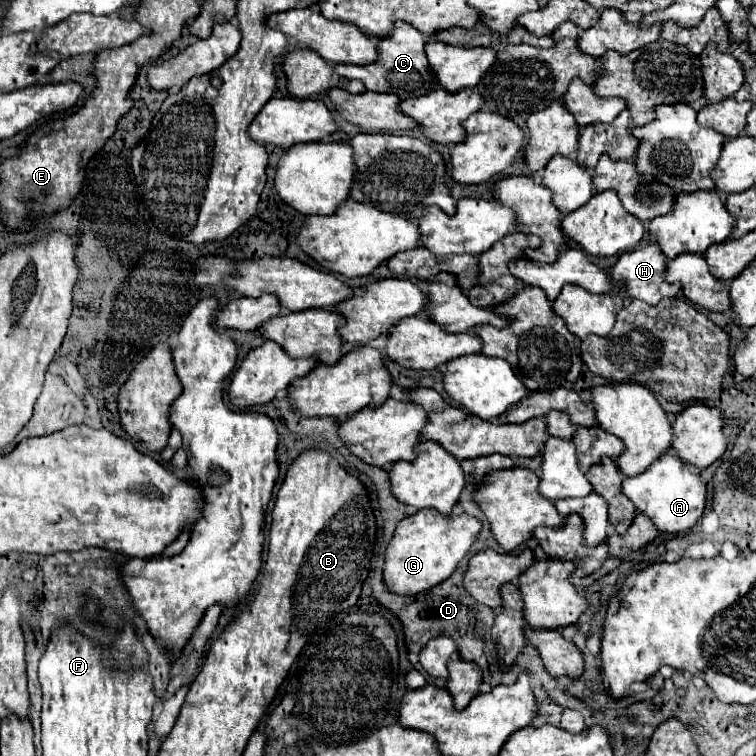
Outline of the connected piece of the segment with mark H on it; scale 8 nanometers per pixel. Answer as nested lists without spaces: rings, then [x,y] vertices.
[[[649,241],[641,249],[623,253],[613,265],[611,275],[625,283],[625,291],[633,299],[657,303],[663,297],[675,297],[681,291],[679,283],[667,283],[665,279],[667,257],[655,241]]]

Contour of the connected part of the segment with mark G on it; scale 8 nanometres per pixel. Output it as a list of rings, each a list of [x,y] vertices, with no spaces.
[[[421,509],[405,517],[385,553],[385,585],[397,595],[423,593],[453,575],[461,559],[469,553],[471,545],[481,533],[481,521],[467,513],[441,515],[437,509]]]

